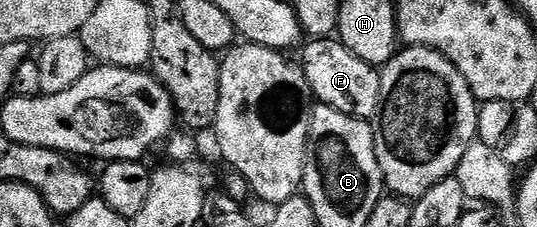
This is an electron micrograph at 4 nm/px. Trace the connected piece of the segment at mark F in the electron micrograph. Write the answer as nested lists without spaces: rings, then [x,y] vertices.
[[[310,39],[305,45],[300,64],[310,84],[311,94],[321,104],[344,115],[363,119],[377,118],[381,72],[375,66],[364,63],[364,59],[352,55],[352,51],[348,51],[348,47],[344,47],[337,39]]]

